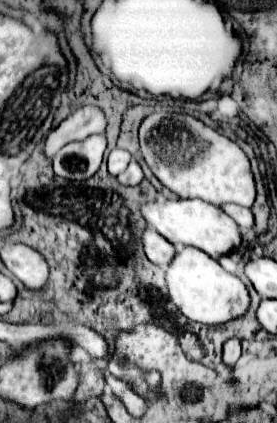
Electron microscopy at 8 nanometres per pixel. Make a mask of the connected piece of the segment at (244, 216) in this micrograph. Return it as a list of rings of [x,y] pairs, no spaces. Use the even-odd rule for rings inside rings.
[[[224,203],[224,205],[220,205],[220,209],[226,215],[230,215],[232,219],[236,219],[236,223],[238,223],[240,229],[246,229],[248,231],[254,225],[254,215],[246,207],[240,207],[240,205],[234,205],[234,203]]]

